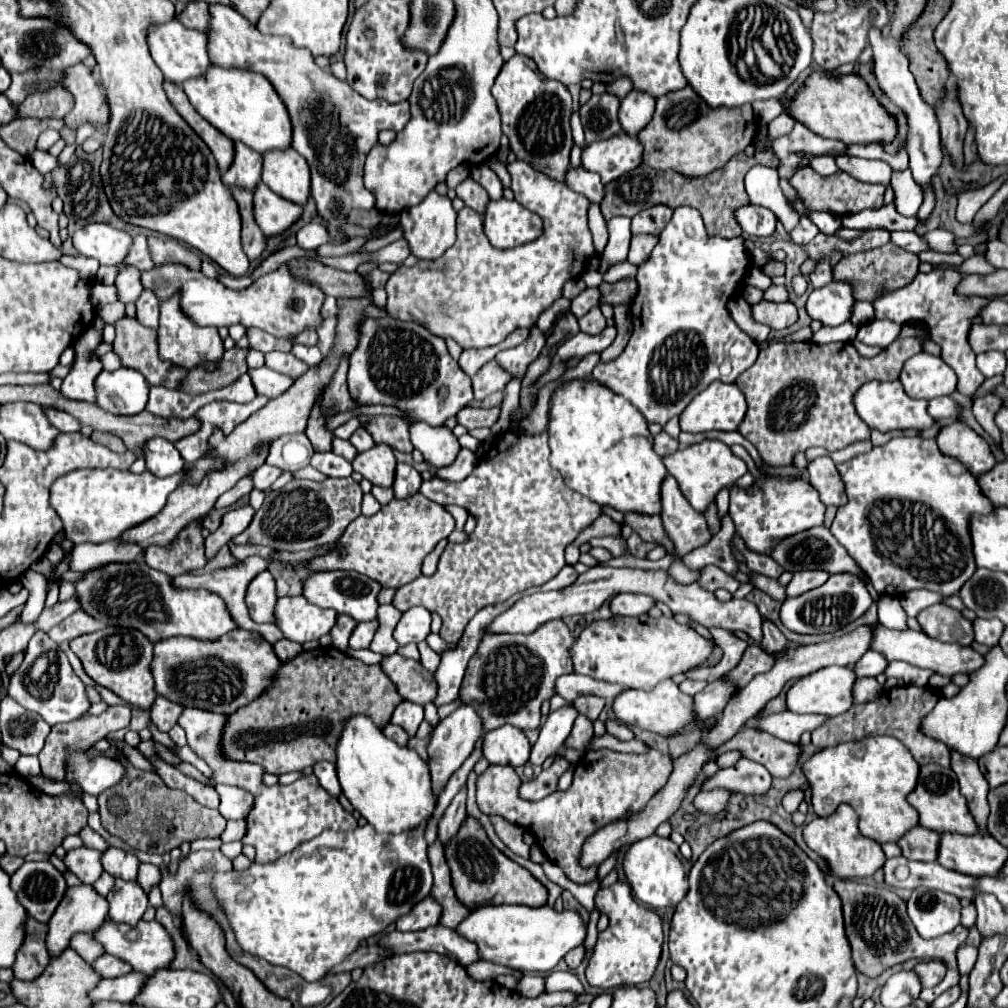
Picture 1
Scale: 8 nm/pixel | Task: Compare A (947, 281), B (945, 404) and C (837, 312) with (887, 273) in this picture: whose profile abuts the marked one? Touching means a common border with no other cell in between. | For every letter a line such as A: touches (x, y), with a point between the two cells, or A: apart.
A: touches (894, 289)
B: apart
C: touches (850, 286)

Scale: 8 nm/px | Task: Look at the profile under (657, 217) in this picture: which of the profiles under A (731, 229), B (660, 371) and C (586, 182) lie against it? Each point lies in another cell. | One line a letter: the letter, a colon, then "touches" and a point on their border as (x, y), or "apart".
A: touches (651, 207)
B: touches (667, 224)
C: apart

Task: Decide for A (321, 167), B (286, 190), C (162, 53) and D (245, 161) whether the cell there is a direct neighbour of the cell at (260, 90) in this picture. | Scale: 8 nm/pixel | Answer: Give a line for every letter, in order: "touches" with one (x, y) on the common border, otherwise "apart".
A: touches (273, 89)
B: touches (275, 148)
C: touches (197, 77)
D: touches (248, 146)

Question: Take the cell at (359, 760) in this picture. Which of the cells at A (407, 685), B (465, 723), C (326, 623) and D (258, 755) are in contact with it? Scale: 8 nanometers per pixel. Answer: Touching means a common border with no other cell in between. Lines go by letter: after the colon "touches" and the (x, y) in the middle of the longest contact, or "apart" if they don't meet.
A: apart
B: touches (431, 780)
C: apart
D: touches (343, 727)

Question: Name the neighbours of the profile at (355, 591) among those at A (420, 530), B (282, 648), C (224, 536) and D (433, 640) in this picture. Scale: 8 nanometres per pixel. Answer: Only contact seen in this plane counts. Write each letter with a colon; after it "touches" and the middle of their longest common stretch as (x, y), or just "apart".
A: touches (340, 569)
B: apart
C: apart
D: apart

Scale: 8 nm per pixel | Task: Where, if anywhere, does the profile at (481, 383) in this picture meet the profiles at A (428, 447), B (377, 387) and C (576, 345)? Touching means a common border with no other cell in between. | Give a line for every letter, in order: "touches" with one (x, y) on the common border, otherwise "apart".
A: apart
B: touches (472, 388)
C: apart

